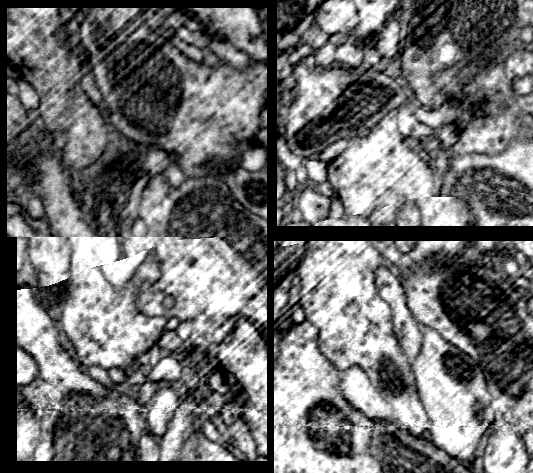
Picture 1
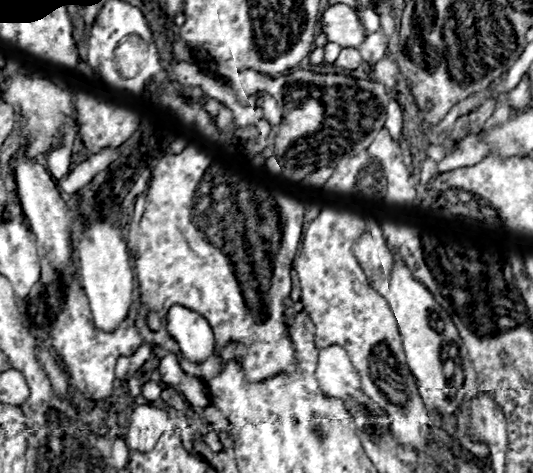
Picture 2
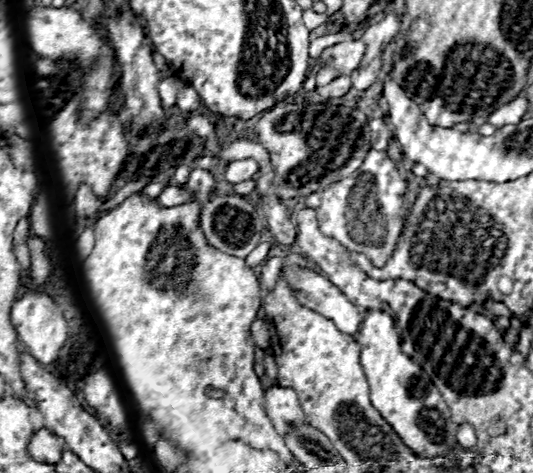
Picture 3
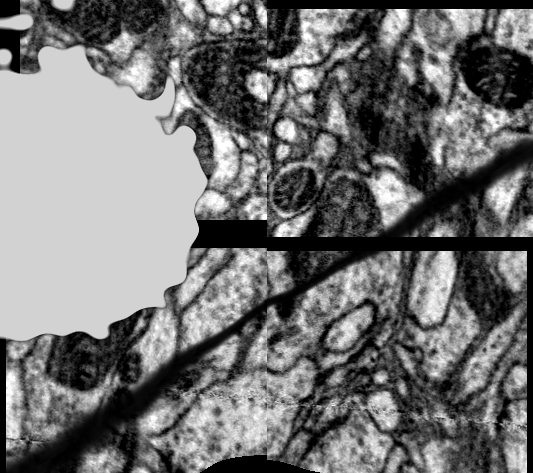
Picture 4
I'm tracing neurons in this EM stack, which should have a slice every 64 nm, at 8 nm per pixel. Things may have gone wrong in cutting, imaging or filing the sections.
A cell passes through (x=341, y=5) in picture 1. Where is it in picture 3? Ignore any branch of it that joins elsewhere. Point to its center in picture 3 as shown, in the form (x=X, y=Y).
(x=344, y=56)

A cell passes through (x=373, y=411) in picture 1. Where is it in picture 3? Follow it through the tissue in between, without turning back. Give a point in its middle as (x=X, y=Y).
(x=281, y=404)

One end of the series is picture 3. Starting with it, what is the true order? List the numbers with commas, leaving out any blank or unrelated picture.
3, 4, 2, 1

